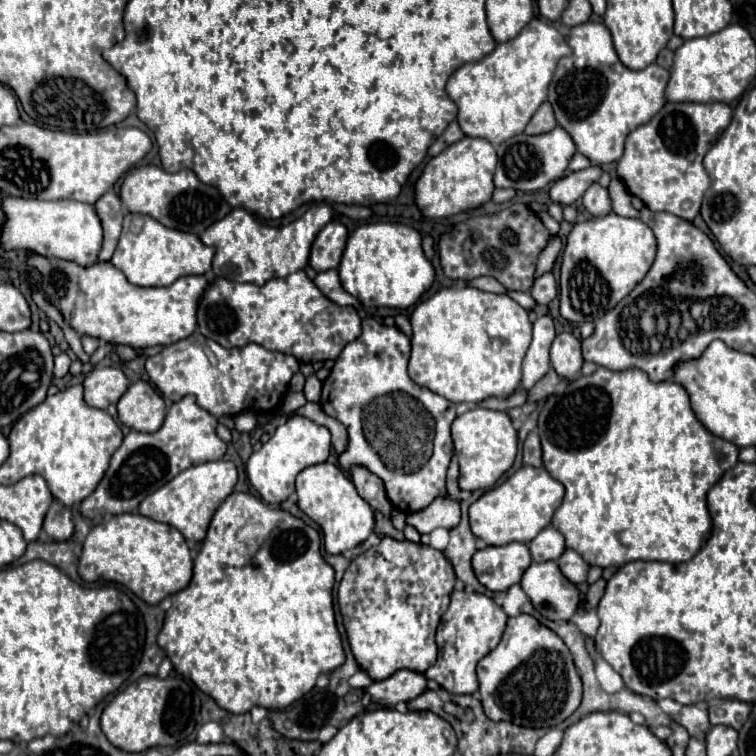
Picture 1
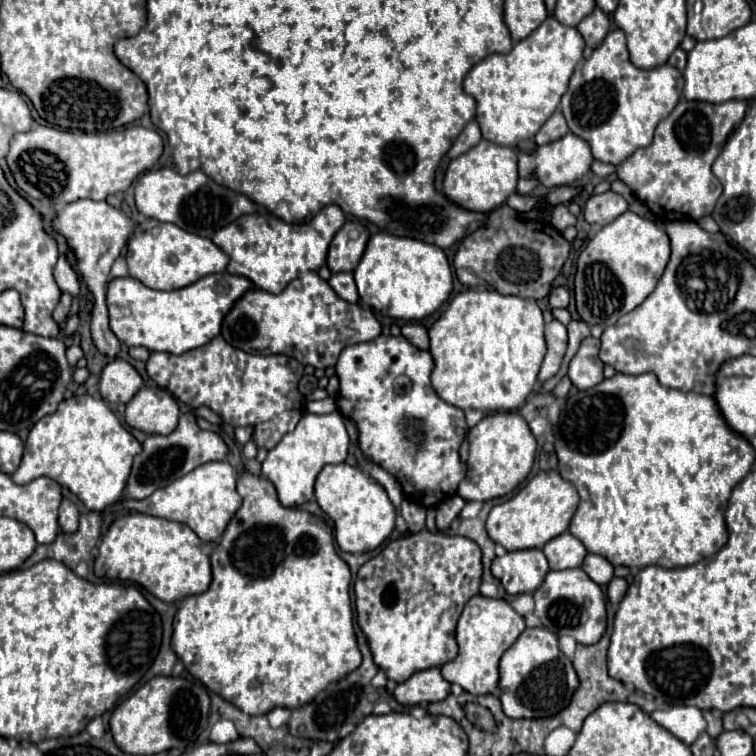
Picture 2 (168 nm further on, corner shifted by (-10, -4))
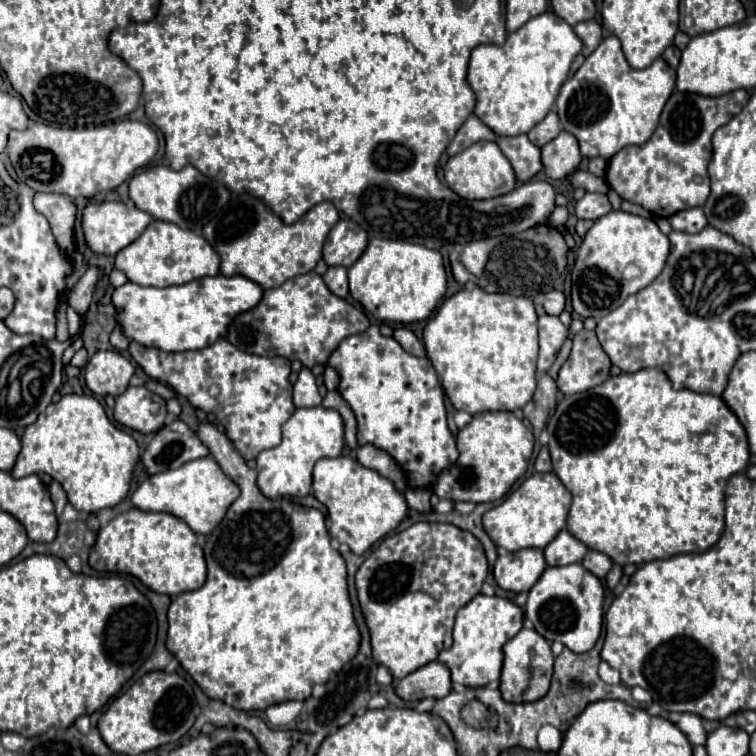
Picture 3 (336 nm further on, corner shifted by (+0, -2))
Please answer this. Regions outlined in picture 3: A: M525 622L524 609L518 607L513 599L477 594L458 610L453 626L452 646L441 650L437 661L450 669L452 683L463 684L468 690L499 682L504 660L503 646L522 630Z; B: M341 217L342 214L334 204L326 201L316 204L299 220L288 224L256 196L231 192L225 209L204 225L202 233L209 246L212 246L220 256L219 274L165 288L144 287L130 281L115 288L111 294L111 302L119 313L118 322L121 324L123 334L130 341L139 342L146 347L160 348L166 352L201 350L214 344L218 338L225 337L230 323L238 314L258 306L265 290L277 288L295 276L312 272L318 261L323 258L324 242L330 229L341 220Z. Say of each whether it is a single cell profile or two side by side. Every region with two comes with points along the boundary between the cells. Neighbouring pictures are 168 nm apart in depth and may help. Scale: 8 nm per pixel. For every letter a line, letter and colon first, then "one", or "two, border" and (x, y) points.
A: one
B: two, border (219, 273), (226, 276), (244, 275), (259, 283), (265, 289)

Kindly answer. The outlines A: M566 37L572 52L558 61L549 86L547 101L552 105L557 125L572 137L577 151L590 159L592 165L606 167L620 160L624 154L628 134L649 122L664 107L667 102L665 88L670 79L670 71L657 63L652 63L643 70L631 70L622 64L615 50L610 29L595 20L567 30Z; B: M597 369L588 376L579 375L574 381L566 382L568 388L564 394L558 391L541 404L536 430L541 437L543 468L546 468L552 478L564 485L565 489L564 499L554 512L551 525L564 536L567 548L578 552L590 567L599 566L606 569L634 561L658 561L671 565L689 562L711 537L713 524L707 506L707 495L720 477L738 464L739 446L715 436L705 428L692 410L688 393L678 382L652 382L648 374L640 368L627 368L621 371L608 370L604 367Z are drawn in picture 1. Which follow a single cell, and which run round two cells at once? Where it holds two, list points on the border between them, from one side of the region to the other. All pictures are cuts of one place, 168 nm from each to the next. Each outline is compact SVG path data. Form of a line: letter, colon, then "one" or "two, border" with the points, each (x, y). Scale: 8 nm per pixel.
A: one
B: one

